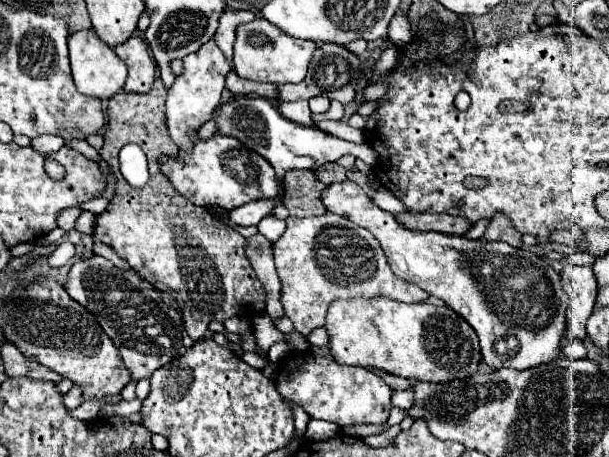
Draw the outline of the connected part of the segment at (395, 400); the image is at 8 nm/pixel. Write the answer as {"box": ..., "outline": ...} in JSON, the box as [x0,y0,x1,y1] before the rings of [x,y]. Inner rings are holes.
{"box":[391,390,413,410],"outline":[[[405,390],[405,392],[393,392],[391,404],[397,406],[397,408],[403,408],[403,410],[409,410],[413,406],[413,392],[409,392],[409,390]]]}

